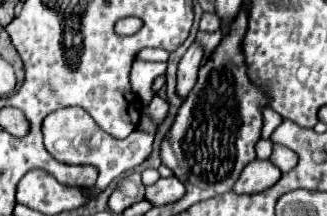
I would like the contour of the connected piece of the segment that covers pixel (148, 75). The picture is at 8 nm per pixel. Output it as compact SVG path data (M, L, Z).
M135 60L133 68L131 68L131 86L133 92L145 100L151 102L153 98L153 80L157 76L165 74L165 62L143 62L143 60Z

